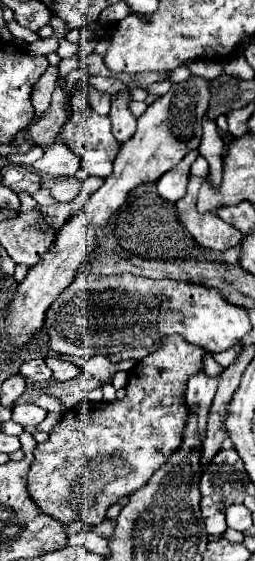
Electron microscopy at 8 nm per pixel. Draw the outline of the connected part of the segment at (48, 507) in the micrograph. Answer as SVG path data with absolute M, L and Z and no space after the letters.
M169 335L159 351L129 371L123 399L113 403L83 401L69 409L51 429L49 439L35 447L27 491L37 507L63 525L71 521L97 525L119 497L141 489L181 445L187 423L183 391L187 379L203 369L205 355L183 337Z

